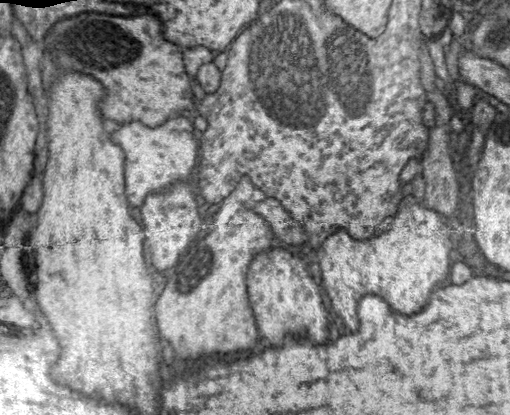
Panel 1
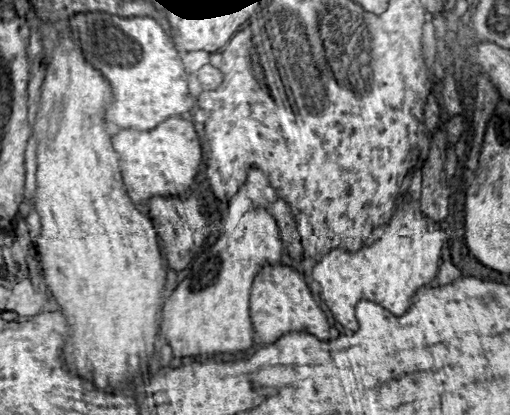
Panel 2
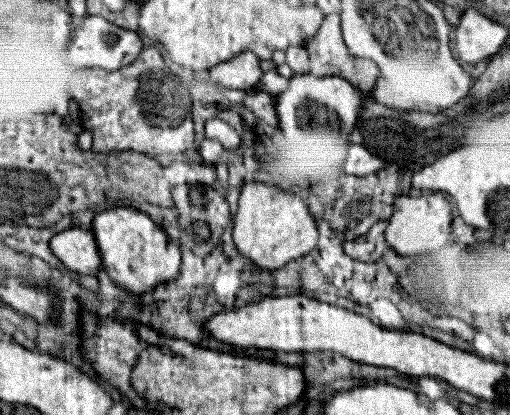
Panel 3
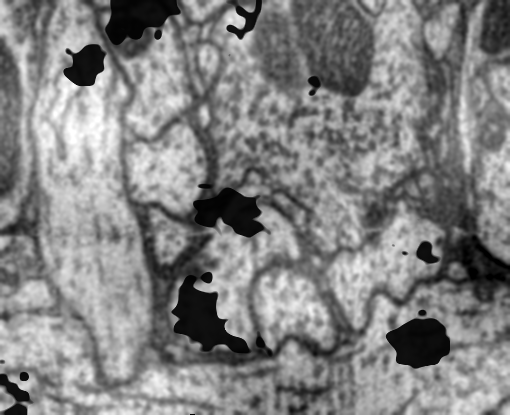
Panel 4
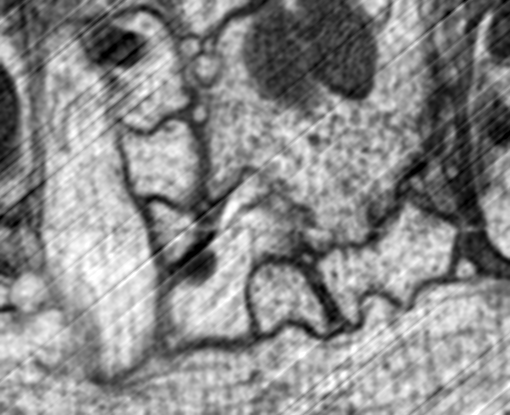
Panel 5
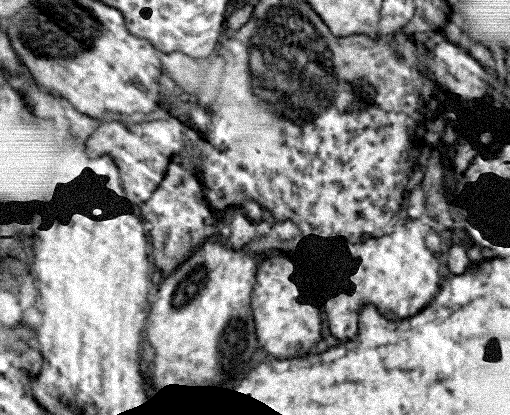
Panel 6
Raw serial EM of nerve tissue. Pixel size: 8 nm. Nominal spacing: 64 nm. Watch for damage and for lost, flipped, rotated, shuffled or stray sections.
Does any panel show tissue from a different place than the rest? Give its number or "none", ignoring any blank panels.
3

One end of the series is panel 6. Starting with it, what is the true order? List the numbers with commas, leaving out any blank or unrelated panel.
6, 1, 2, 5, 4

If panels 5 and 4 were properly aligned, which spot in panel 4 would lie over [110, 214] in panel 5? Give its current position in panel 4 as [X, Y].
[105, 221]

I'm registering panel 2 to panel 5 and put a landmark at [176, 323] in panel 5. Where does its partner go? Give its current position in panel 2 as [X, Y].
[175, 330]

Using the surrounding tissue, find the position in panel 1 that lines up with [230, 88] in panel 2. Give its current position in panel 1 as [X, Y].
[231, 90]

